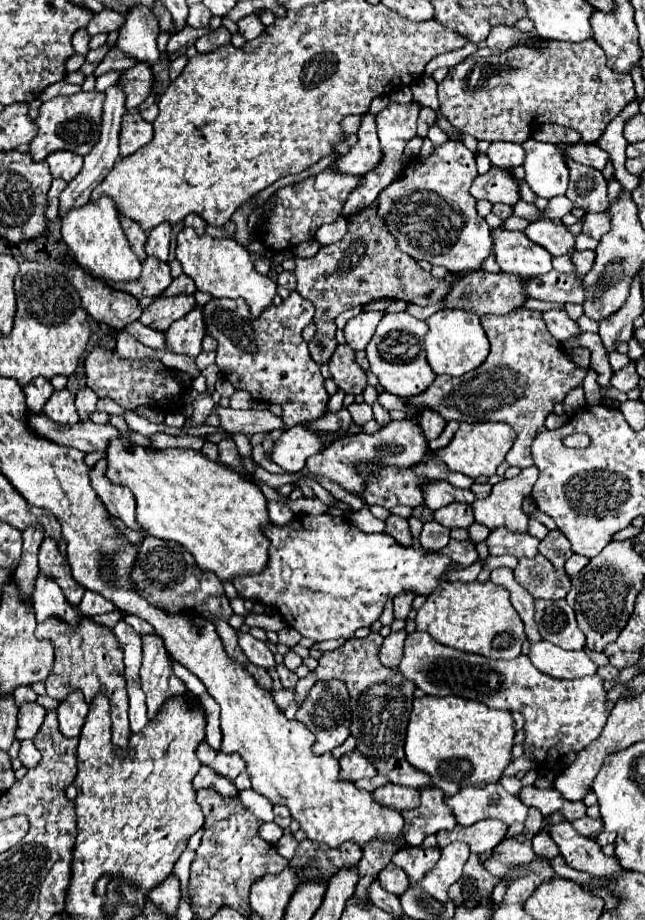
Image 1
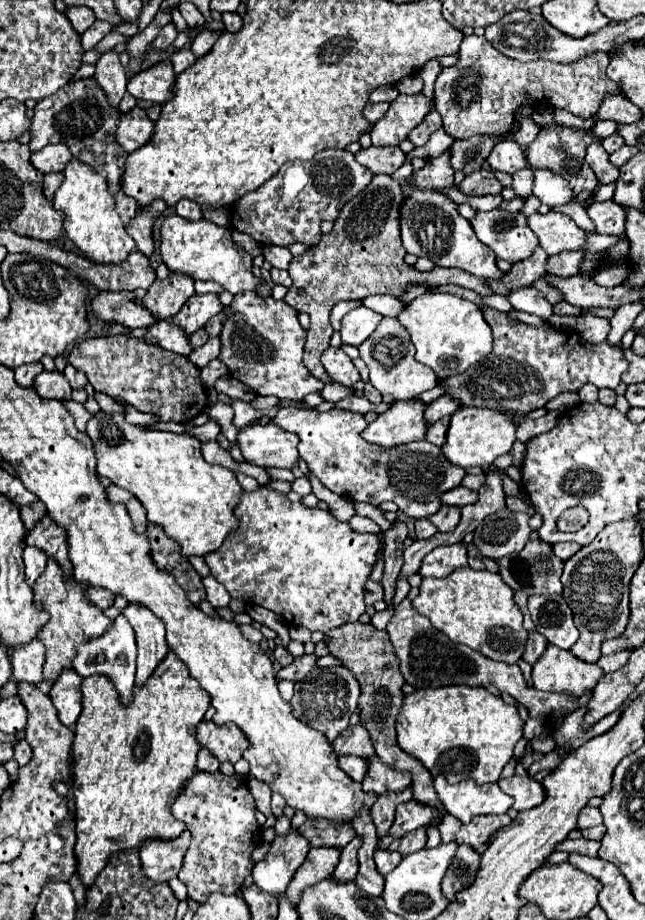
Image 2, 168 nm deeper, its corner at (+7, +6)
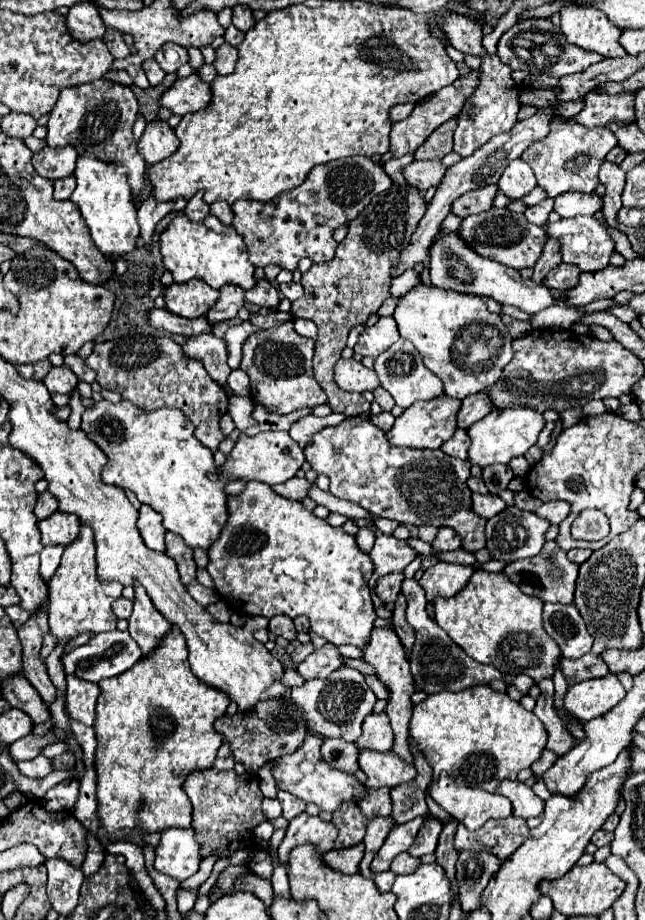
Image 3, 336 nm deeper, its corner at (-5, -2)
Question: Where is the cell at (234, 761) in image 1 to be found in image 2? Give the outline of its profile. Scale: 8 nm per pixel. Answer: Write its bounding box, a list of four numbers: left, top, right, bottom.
[198,722,248,762]

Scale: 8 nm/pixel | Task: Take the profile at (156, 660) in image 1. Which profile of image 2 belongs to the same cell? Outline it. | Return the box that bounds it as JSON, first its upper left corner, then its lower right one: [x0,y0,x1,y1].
[122,604,168,686]

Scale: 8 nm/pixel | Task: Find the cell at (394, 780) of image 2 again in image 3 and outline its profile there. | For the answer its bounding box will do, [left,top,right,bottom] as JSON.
[358,748,416,788]

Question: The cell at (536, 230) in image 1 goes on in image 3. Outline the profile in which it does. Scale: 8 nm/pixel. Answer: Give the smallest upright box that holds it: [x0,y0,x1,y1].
[548,216,616,272]

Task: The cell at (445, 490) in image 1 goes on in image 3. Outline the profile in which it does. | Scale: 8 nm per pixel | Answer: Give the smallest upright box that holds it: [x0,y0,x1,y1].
[472,494,506,518]

